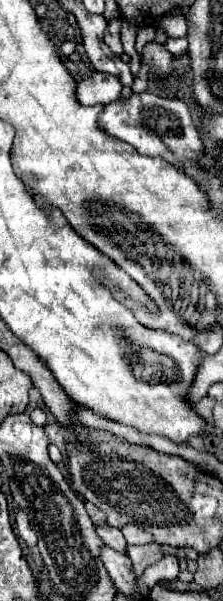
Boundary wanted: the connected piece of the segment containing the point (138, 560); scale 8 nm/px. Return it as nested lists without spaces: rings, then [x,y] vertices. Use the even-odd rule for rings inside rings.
[[[149,544],[149,546],[129,546],[127,556],[133,562],[135,572],[141,576],[143,570],[163,558],[163,548],[161,544]]]

